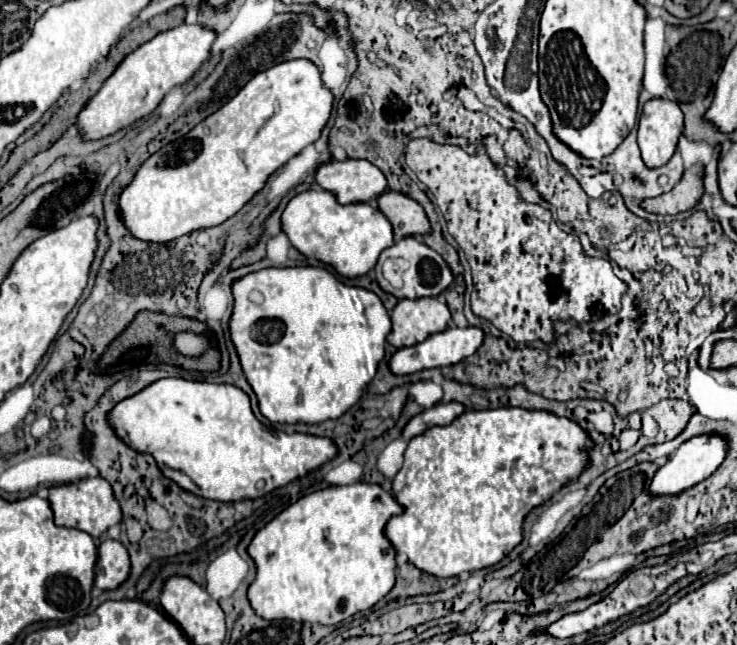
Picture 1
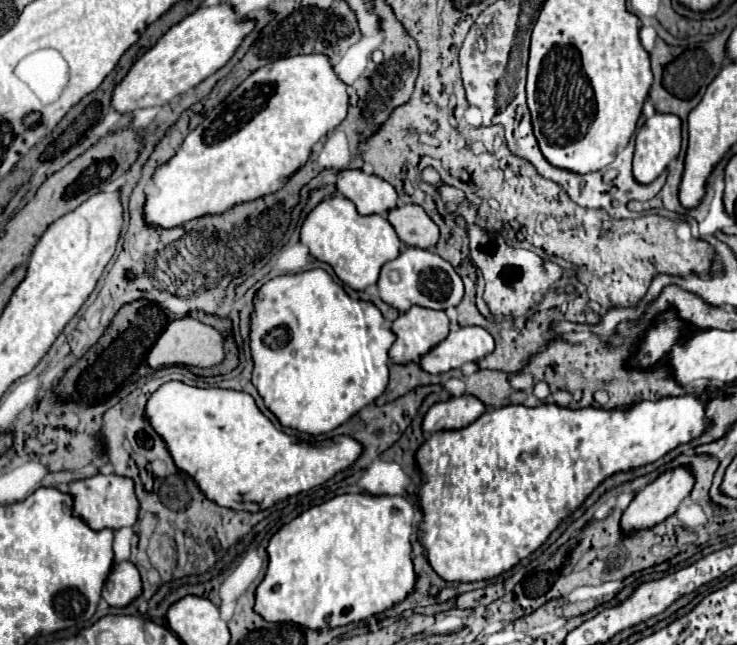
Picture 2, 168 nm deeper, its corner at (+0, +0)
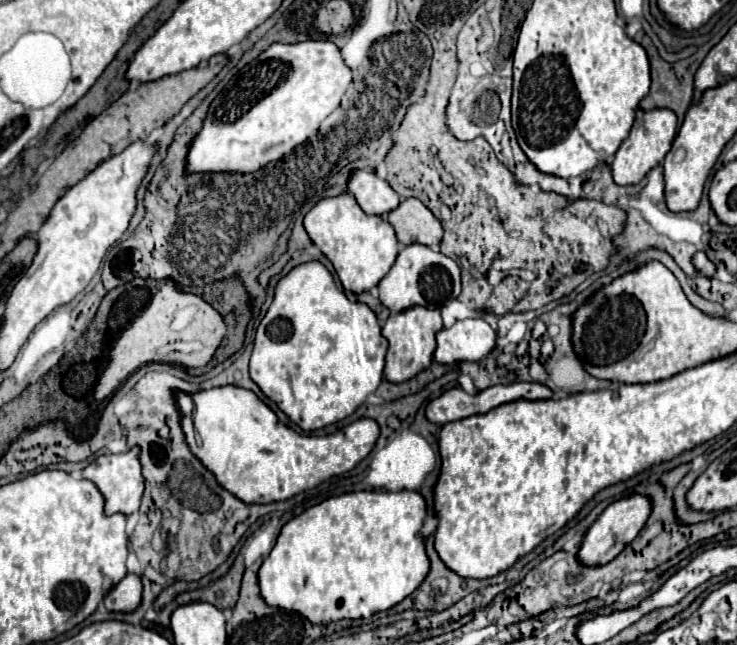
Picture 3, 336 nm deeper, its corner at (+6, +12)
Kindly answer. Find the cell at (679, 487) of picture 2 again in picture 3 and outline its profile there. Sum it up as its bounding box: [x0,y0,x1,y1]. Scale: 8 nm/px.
[577,494,651,566]

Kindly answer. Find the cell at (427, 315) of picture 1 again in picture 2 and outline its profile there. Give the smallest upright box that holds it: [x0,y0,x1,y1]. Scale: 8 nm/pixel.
[389,306,449,364]

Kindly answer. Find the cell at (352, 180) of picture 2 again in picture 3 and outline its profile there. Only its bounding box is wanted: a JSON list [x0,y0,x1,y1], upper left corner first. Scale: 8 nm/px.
[349,170,399,214]

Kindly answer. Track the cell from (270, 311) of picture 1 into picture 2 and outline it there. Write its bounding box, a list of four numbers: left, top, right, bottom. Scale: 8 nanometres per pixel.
[249,268,395,436]

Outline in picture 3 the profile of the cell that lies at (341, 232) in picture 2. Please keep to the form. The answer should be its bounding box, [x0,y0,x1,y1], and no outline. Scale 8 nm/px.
[305,194,399,294]

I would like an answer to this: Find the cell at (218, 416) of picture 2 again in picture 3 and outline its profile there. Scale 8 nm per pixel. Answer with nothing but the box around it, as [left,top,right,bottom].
[175,386,379,504]

